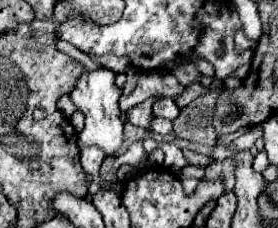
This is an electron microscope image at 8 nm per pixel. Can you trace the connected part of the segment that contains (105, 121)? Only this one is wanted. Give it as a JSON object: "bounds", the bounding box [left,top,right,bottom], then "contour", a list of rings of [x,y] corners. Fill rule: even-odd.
{"bounds":[70,66,122,156],"contour":[[[100,66],[96,70],[84,68],[80,78],[76,80],[74,90],[70,92],[74,106],[86,116],[86,126],[80,132],[80,142],[82,144],[98,144],[106,156],[114,156],[118,148],[122,146],[122,120],[120,120],[120,108],[118,100],[122,96],[122,90],[116,86],[116,74],[108,70],[106,66]]]}

